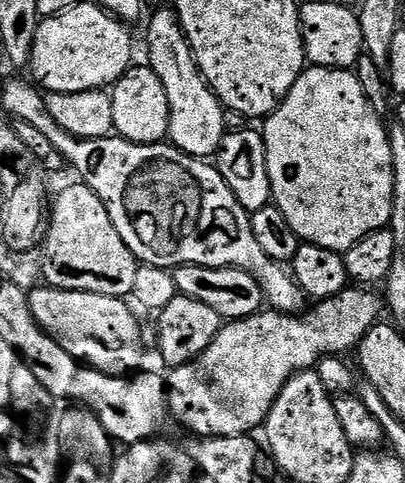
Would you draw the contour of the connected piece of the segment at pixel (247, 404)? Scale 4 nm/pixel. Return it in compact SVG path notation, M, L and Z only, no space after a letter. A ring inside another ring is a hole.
M342 290L339 295L334 295L332 302L330 298L323 299L327 306L320 301L314 310L304 313L307 322L291 322L294 313L280 313L275 318L278 310L267 308L264 313L267 318L263 318L260 313L251 314L248 318L239 319L241 326L235 325L234 321L227 324L231 330L225 329L224 325L216 332L216 338L200 352L196 358L192 359L195 366L190 362L185 362L180 366L168 369L165 374L165 402L169 406L175 402L175 409L169 412L170 417L179 423L184 431L188 431L190 426L195 426L192 435L199 430L203 430L200 438L207 438L207 426L211 430L219 430L219 438L237 438L250 435L251 430L255 430L264 425L277 400L281 388L285 388L286 382L290 381L299 372L295 366L301 366L304 370L312 369L307 362L315 366L311 358L326 358L323 350L329 356L343 356L347 354L345 346L349 352L356 348L351 342L357 345L357 338L363 341L359 334L365 336L371 331L367 322L372 326L376 325L371 320L371 314L377 318L381 314L381 302L371 302L371 298L363 298L362 294L349 294Z

